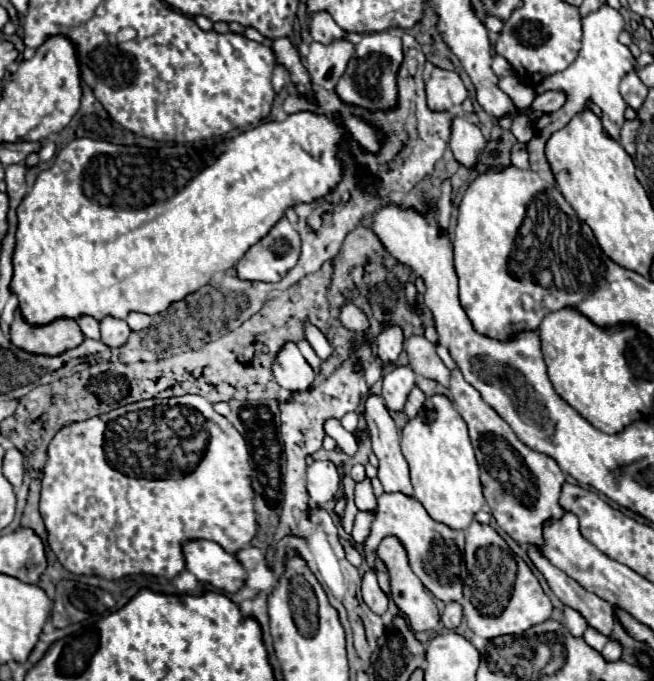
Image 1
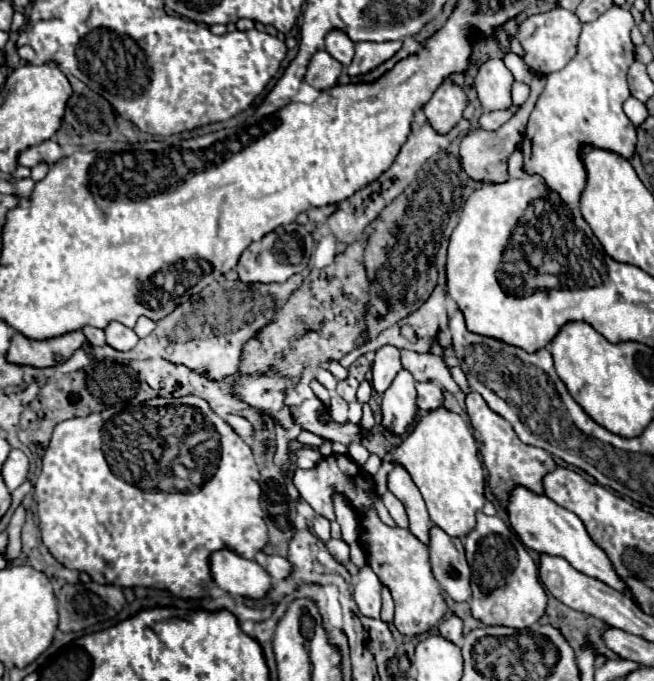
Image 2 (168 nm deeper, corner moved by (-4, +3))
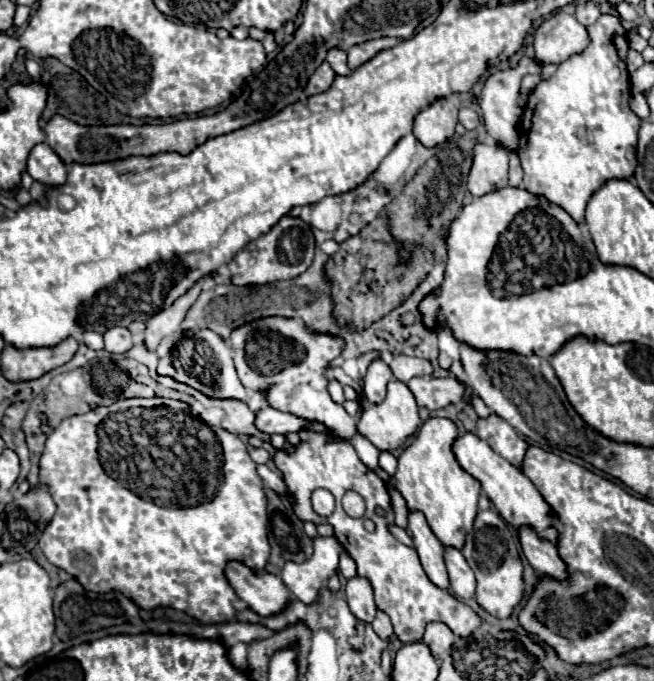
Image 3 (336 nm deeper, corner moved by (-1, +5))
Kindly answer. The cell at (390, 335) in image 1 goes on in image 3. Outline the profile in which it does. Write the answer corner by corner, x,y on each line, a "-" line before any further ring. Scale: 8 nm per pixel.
376,358
368,366
368,372
364,378
364,392
366,392
366,398
370,404
378,404
384,400
386,384
390,378
392,378
392,372
390,372
390,366
384,358

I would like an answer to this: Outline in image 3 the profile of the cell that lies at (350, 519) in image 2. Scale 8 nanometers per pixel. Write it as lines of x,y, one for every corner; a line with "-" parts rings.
318,536
314,556
302,564
286,562
280,576
298,600
310,604
316,600
320,588
328,582
328,578
338,570
338,556
342,550
342,544
338,544
334,536

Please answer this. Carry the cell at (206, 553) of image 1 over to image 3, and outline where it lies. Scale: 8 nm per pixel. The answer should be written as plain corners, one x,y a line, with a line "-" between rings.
228,562
224,574
234,588
236,596
244,600
256,614
270,616
280,612
290,600
290,590
284,586
282,578
270,572
252,572
242,562

